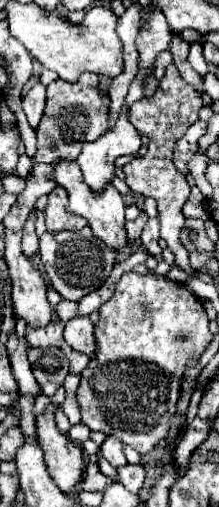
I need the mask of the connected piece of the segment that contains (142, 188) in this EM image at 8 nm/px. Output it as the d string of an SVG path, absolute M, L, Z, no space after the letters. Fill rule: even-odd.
M169 64L163 80L159 82L157 94L135 102L130 108L129 120L140 134L149 138L149 146L143 156L138 160L134 158L122 168L127 186L133 192L151 196L157 200L159 220L161 220L161 238L167 242L167 248L175 254L177 266L183 268L189 274L189 278L193 278L195 270L189 266L189 252L179 242L179 232L185 222L181 208L189 196L189 184L187 184L185 176L175 170L175 166L171 162L171 152L175 148L175 142L187 132L187 128L199 120L201 108L203 108L203 100L201 100L199 90L181 78L175 64Z

